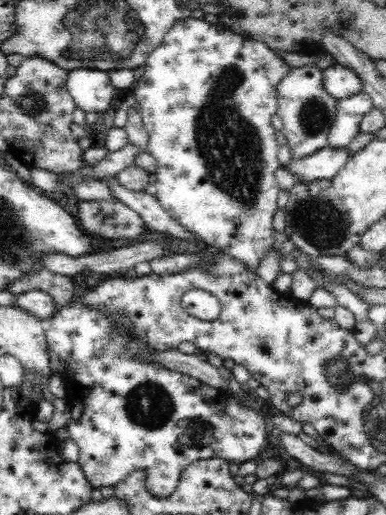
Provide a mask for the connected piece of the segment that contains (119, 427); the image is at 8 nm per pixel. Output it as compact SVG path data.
M81 297L72 298L58 309L46 324L45 338L49 350L66 368L62 377L70 383L66 397L70 419L65 428L79 450L76 463L93 489L114 488L126 475L142 469L146 470L145 490L153 497L168 499L176 491L180 475L188 465L214 457L228 463L249 462L257 458L267 443L266 419L191 375L151 361L149 357L158 351L132 335L131 329L119 325L107 311L83 303Z

